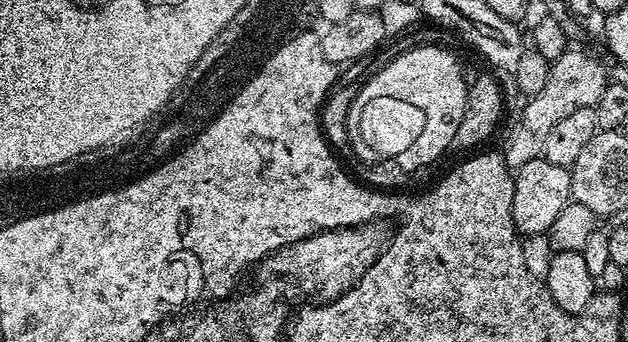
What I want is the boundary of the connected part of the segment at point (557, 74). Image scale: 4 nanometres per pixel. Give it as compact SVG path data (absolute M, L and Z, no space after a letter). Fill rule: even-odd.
M576 46L570 47L558 60L552 61L543 90L538 96L530 96L524 101L520 109L521 117L505 140L503 155L506 166L516 170L523 166L523 162L542 159L541 151L547 142L547 134L551 134L551 129L575 110L594 108L610 82L611 76L607 68L604 68L591 53L580 52Z

